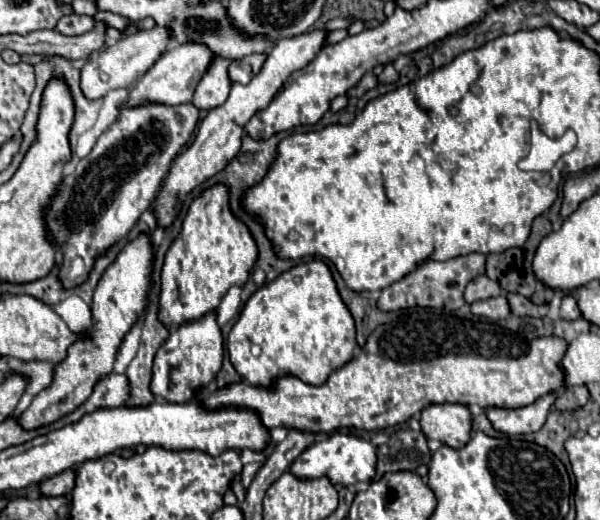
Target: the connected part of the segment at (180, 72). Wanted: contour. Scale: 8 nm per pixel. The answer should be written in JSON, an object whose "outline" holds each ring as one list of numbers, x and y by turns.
{"outline":[[185,43,185,45,177,45,175,49,167,49,155,61,155,65,131,87,127,99,121,103,119,109,123,109,123,107,141,107,141,105,149,105,149,103,161,103,161,105,189,103,199,79,207,71,211,59,213,59,211,51,207,51,207,47,197,45,197,43]]}

